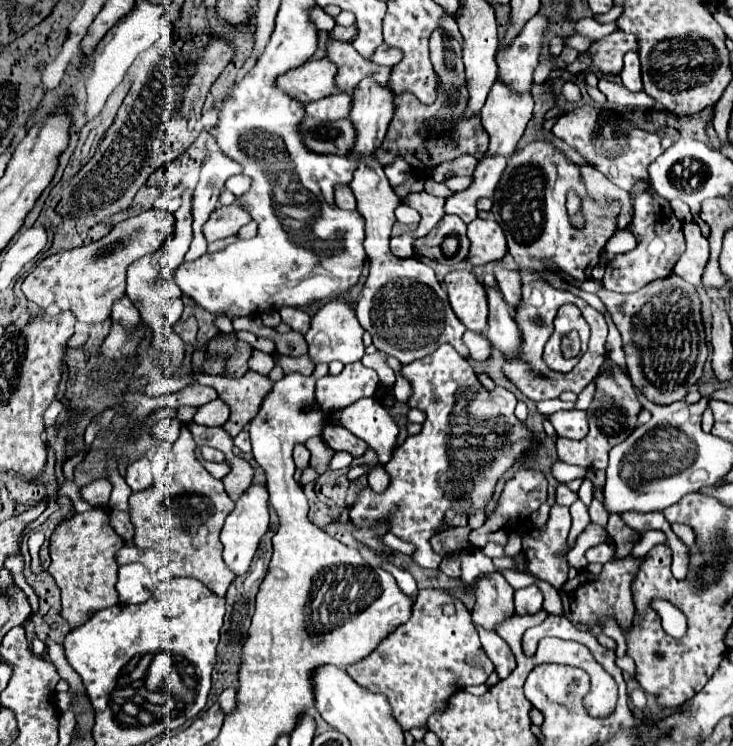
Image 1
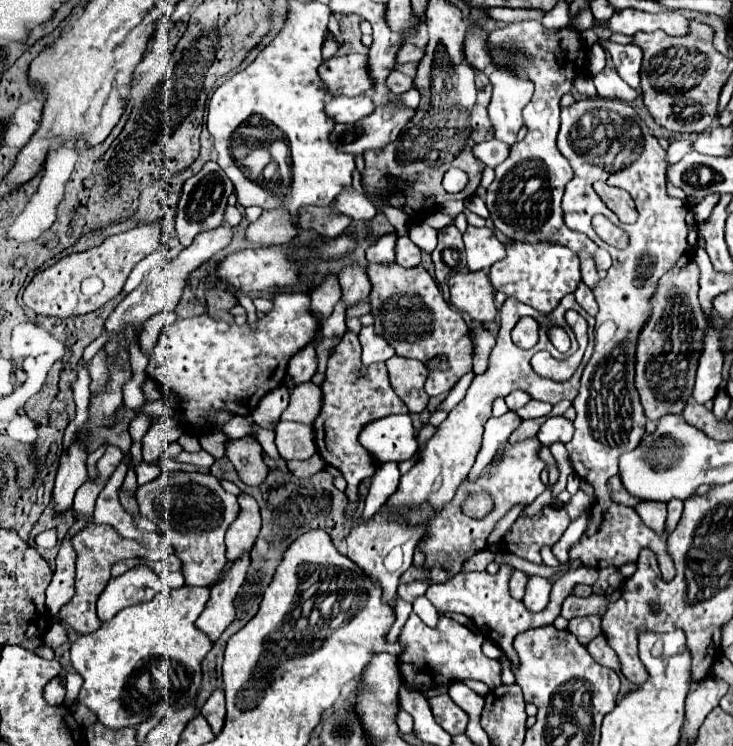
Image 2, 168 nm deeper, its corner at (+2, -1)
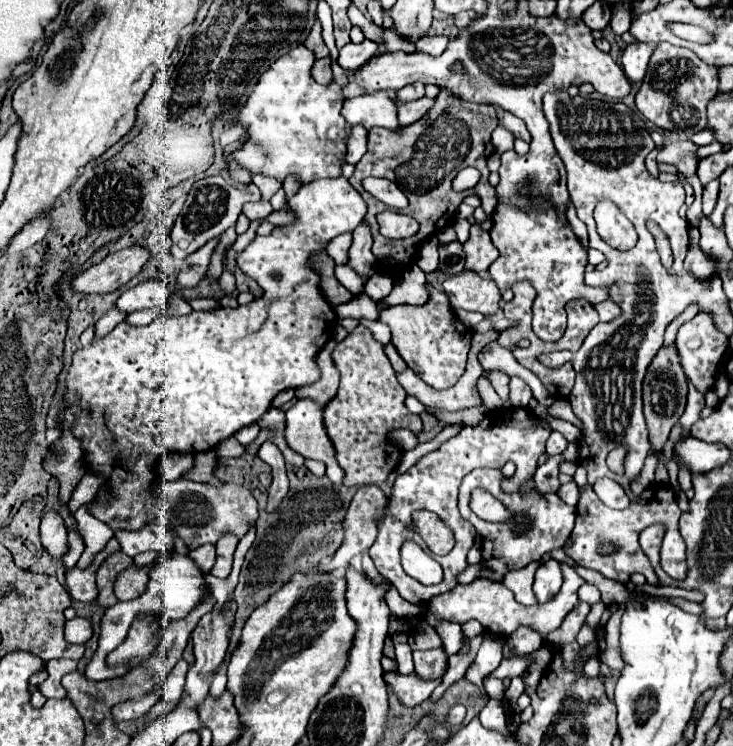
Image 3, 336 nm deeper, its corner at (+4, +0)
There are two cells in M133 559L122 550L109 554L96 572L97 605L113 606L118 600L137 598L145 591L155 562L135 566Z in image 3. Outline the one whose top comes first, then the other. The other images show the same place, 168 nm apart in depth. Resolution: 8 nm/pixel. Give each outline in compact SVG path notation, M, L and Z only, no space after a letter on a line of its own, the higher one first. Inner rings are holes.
M117 550L117 552L113 552L113 554L107 556L96 572L98 594L94 600L97 605L108 607L113 606L113 603L117 603L118 599L114 596L115 579L120 572L125 571L125 568L128 568L133 563L133 559L127 556L122 550Z
M155 562L146 566L131 564L125 571L120 572L114 582L114 596L118 600L137 598L145 591L150 579L150 572L155 569Z

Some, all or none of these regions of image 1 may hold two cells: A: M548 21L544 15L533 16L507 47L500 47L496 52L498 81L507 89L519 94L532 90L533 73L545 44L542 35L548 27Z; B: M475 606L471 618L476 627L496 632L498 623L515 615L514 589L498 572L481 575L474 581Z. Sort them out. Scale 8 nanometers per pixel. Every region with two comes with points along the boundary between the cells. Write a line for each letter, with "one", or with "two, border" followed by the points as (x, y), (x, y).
A: one
B: one

